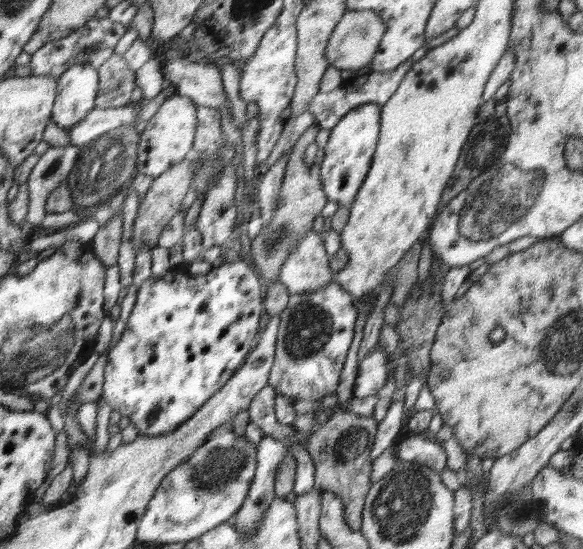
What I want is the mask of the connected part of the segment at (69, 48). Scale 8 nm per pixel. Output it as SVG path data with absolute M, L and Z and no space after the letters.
M109 16L104 19L93 19L84 28L73 32L71 36L55 40L44 45L37 53L34 53L31 60L32 72L37 77L55 77L59 80L74 65L85 65L92 63L101 70L104 63L107 63L119 45L119 41L125 37L129 27L125 24L112 21Z

